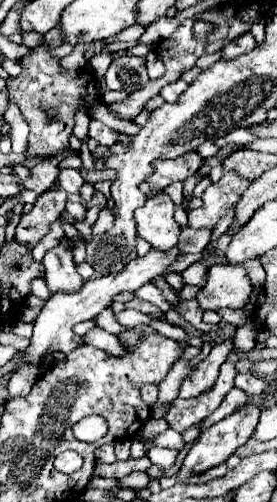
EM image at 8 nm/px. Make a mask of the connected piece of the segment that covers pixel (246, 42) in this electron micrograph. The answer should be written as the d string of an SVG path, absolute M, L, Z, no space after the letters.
M246 32L246 34L238 36L236 40L232 40L232 42L222 50L222 58L232 60L232 58L236 58L236 56L240 56L240 54L250 52L252 48L256 48L256 40L254 40L254 36L252 36L250 32Z

